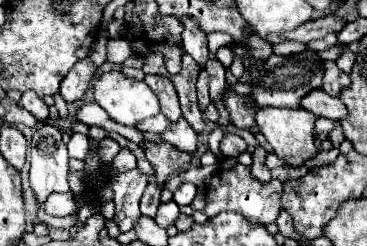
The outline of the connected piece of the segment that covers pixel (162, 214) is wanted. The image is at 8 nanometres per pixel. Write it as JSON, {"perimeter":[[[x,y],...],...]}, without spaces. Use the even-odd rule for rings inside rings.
{"perimeter":[[[168,201],[168,203],[160,203],[160,207],[158,207],[156,215],[154,215],[154,221],[156,221],[160,227],[166,229],[166,227],[174,225],[174,221],[176,221],[178,215],[180,215],[178,205],[176,205],[174,201]]]}

